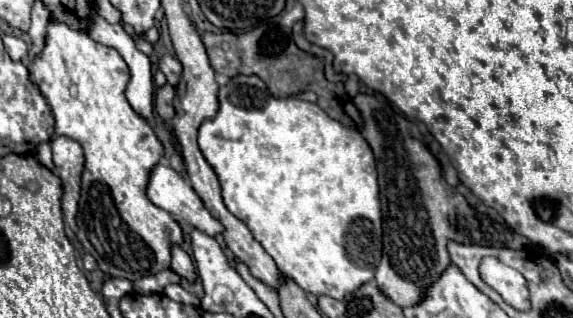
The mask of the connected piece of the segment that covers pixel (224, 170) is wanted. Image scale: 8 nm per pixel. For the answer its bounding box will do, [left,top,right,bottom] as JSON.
[198,76,382,300]

